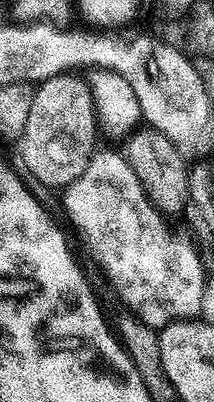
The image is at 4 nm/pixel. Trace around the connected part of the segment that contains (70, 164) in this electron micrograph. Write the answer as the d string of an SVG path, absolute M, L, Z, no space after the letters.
M76 76L49 78L39 83L32 95L30 120L26 124L24 138L40 146L36 154L36 174L42 181L67 184L87 173L86 156L97 149L98 135L94 99L89 87L79 82Z

